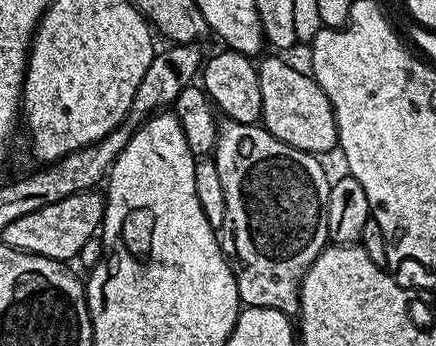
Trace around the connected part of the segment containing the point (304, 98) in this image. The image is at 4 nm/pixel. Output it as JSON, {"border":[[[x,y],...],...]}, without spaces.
{"border":[[[273,56],[277,58],[262,57],[256,63],[257,75],[259,76],[259,93],[263,95],[263,112],[261,113],[261,122],[265,129],[271,132],[283,144],[291,144],[291,148],[299,148],[308,154],[325,156],[328,150],[336,151],[339,143],[337,140],[337,121],[331,100],[323,92],[323,88],[313,79],[312,73],[296,70],[289,62],[284,62],[284,57]]]}

